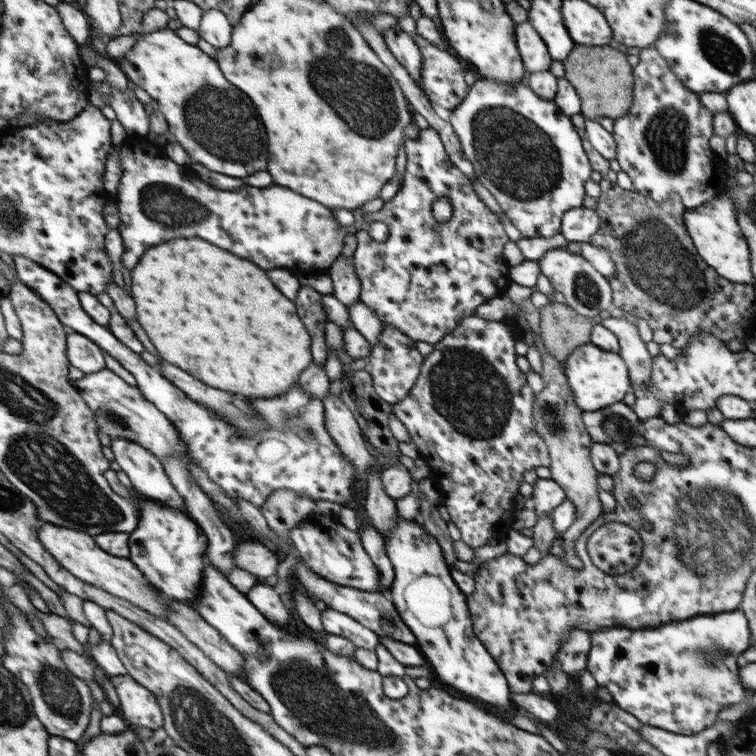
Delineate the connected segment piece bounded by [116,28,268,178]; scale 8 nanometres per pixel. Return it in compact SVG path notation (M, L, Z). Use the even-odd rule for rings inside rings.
M166 28L148 35L139 34L134 50L124 59L116 61L126 71L130 80L146 90L151 98L159 103L158 110L167 116L172 133L191 155L193 162L198 161L210 170L230 174L236 178L248 178L256 172L266 172L268 168L268 132L262 124L258 108L250 104L248 96L228 80L218 60L214 60L198 45L188 44L174 30Z

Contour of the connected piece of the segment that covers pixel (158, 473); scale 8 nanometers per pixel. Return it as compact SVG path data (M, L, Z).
M116 437L116 439L112 441L110 446L115 454L115 460L121 465L122 470L126 472L133 482L133 487L138 490L140 494L144 495L148 500L156 501L164 506L176 508L188 516L191 516L187 510L184 498L174 487L165 464L154 454L154 452L152 452L152 450L126 437Z

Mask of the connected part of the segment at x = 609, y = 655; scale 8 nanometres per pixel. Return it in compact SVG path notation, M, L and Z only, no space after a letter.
M740 608L733 612L724 612L721 614L701 615L692 620L684 620L684 622L668 622L666 628L644 628L642 630L630 630L628 628L610 628L610 630L604 630L604 632L591 633L592 646L587 656L586 671L592 673L594 680L601 687L608 689L608 692L612 694L613 703L620 708L630 712L632 716L636 716L642 724L646 724L652 727L658 727L668 732L679 735L696 735L705 730L706 727L712 726L715 723L716 715L718 712L722 712L724 708L730 708L730 706L736 706L740 702L744 702L744 690L742 690L742 682L738 680L738 662L736 658L748 648L748 642L750 642L750 627L748 618L741 612Z

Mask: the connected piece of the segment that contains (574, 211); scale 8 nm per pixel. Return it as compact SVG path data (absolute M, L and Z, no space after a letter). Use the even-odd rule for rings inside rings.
M572 208L562 218L561 233L569 242L590 242L590 238L598 232L602 220L595 209Z

